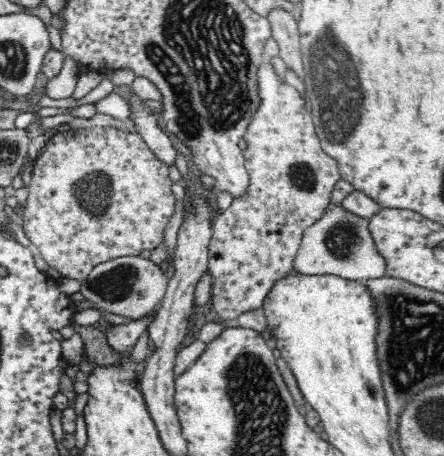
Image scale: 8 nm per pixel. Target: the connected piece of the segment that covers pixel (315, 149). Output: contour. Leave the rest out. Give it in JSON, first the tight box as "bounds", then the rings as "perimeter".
{"bounds":[208,59,341,322],"perimeter":[[[268,59],[259,67],[257,80],[261,104],[243,137],[247,141],[243,154],[246,171],[250,176],[248,190],[241,197],[234,198],[228,209],[215,215],[209,243],[208,272],[213,277],[212,307],[227,322],[238,319],[244,312],[262,308],[274,281],[292,271],[302,235],[330,209],[334,189],[341,180],[338,162],[321,146],[306,100],[300,98],[300,93],[290,84],[280,83]]]}

